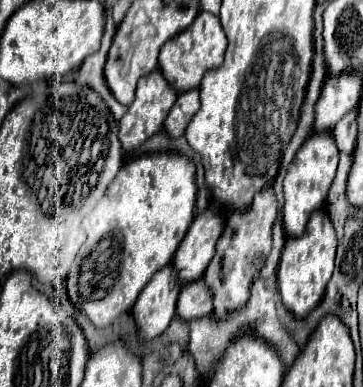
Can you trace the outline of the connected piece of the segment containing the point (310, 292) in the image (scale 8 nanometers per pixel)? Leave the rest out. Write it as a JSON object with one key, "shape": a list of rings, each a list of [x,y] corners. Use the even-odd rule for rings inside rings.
{"shape":[[[322,209],[310,215],[304,235],[288,237],[278,265],[278,289],[282,303],[296,317],[306,317],[320,303],[334,271],[334,255],[336,255],[336,231],[334,225],[330,223],[330,217]]]}

